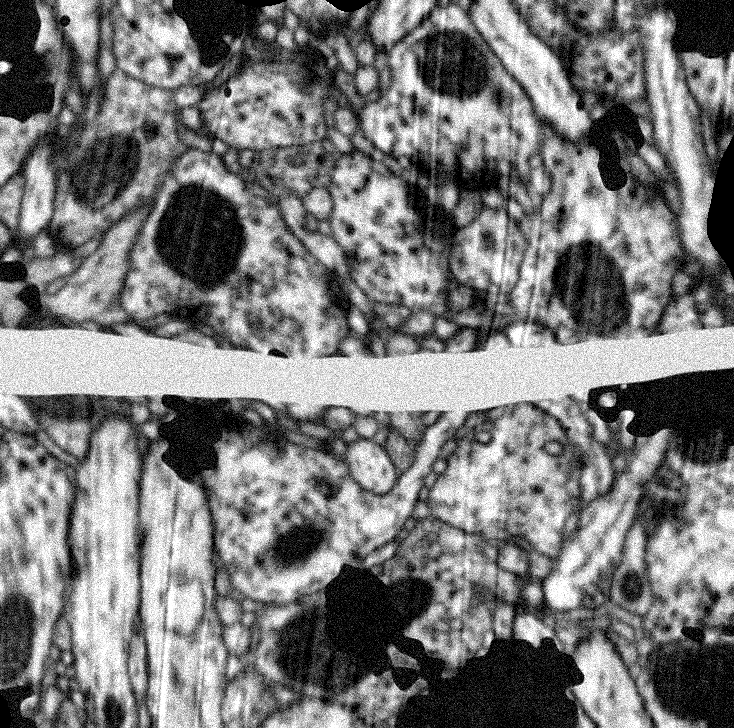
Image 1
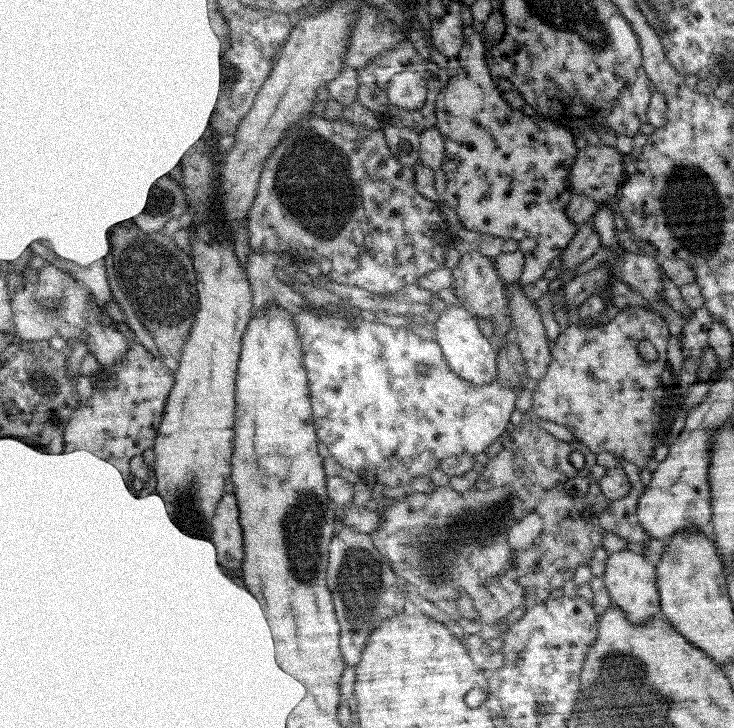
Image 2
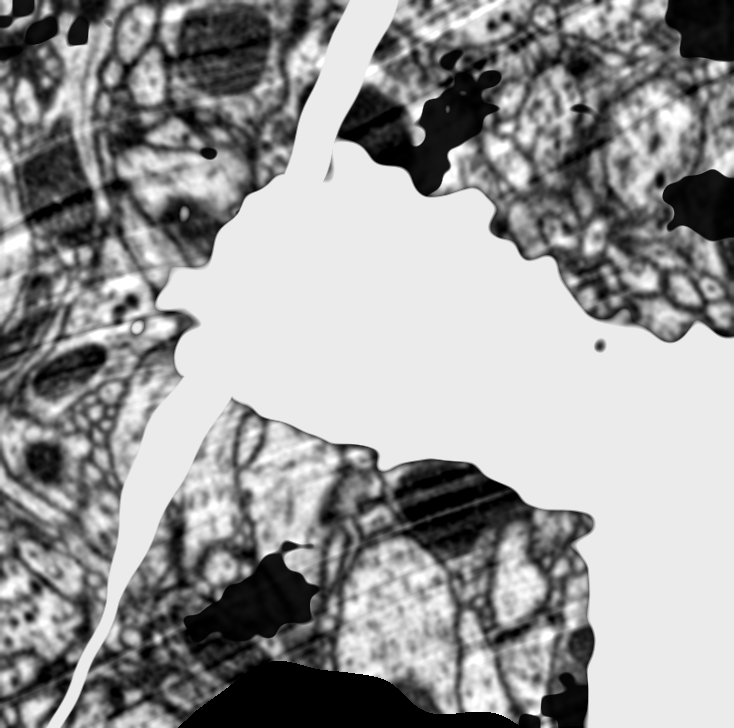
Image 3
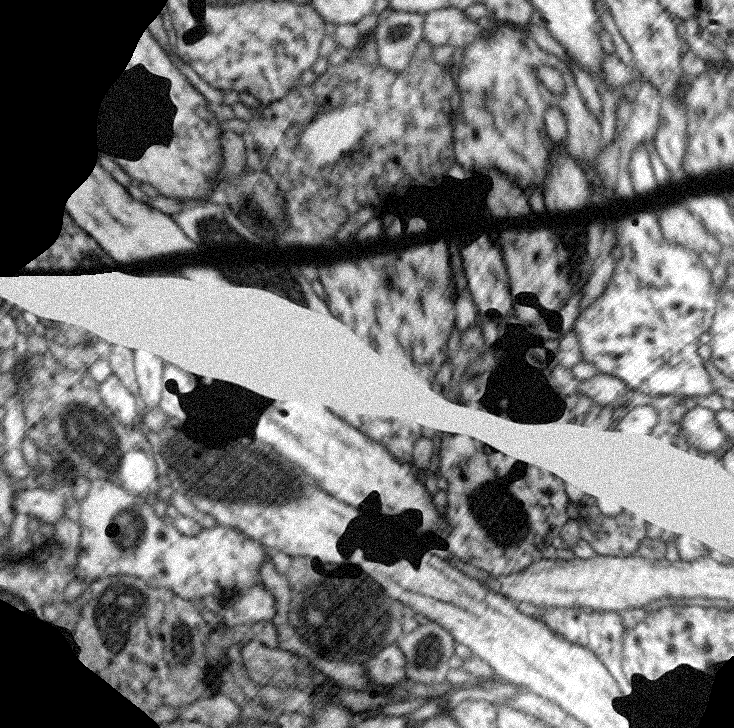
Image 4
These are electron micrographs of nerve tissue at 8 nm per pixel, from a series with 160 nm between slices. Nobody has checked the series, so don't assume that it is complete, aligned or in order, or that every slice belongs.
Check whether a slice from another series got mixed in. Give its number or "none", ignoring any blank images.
none

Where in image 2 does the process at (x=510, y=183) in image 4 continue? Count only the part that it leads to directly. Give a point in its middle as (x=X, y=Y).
(x=528, y=325)

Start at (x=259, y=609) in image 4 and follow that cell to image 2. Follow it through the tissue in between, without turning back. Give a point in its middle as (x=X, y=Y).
(x=54, y=305)

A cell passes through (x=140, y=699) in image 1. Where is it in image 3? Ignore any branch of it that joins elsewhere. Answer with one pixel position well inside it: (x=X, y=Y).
(x=251, y=430)

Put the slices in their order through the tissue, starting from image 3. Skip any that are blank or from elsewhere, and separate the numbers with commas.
3, 1, 2, 4

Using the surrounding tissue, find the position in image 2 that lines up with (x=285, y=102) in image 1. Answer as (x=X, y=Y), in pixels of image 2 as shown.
(x=387, y=23)

